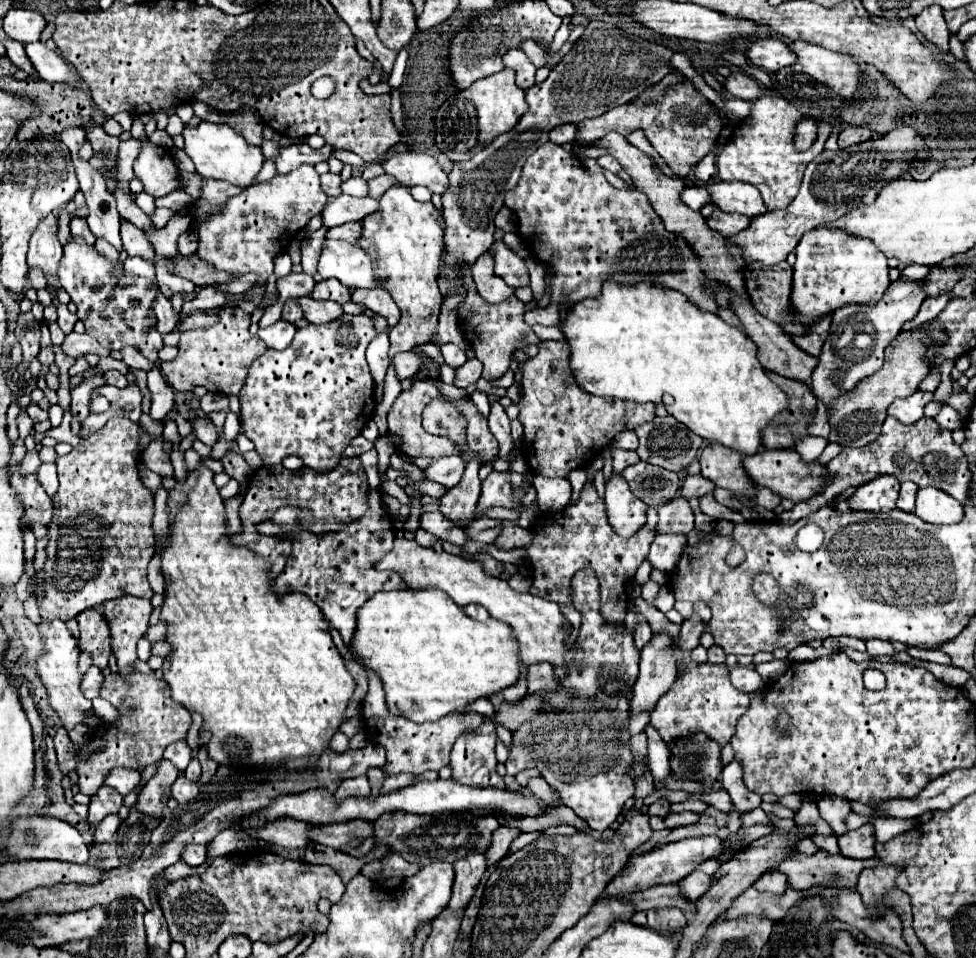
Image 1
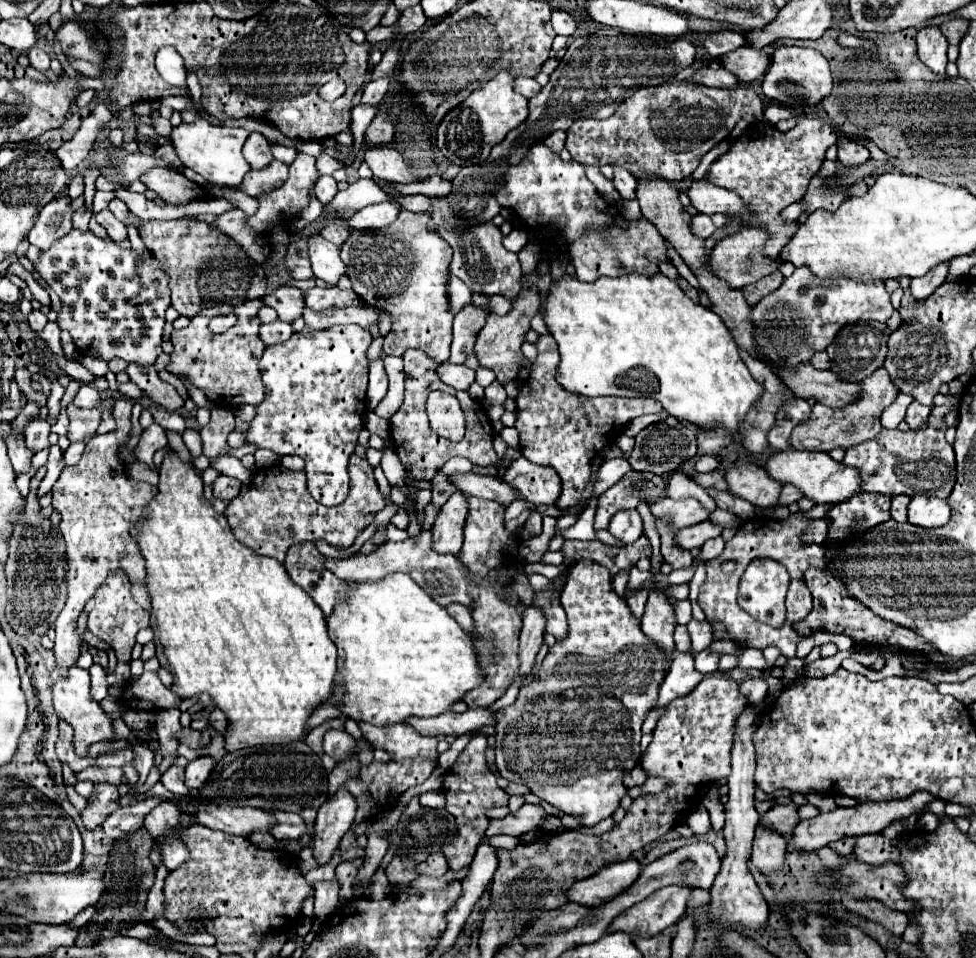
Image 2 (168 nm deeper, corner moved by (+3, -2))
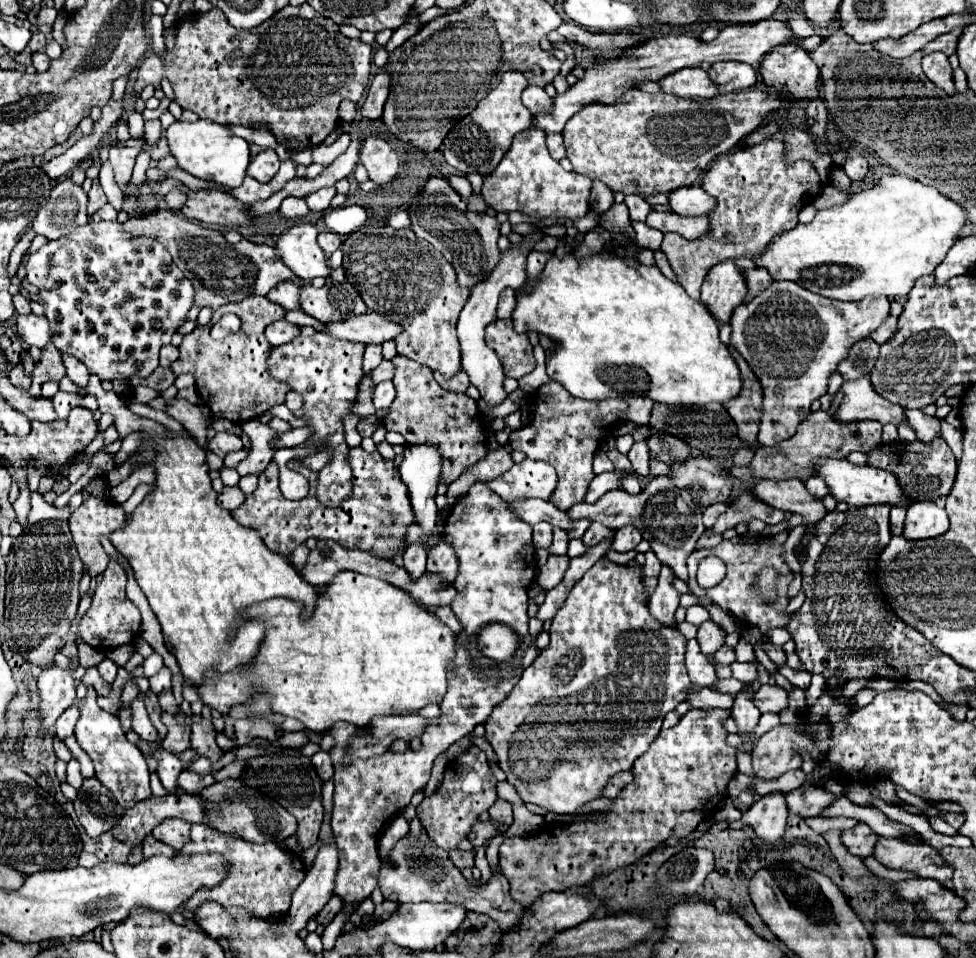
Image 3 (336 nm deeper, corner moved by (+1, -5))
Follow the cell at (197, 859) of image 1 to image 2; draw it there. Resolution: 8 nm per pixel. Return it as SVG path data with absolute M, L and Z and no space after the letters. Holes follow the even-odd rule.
M165 839L165 841L157 841L157 843L161 845L161 863L169 871L177 869L181 863L187 861L189 851L181 839Z

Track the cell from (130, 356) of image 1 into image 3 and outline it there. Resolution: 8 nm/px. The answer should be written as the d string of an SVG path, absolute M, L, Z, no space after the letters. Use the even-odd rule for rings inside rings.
M171 398L171 400L167 400L165 412L171 418L175 418L177 422L181 422L193 434L193 438L199 442L199 446L207 444L207 426L209 426L209 420L201 416L199 406L191 404L191 402L183 400L183 398Z

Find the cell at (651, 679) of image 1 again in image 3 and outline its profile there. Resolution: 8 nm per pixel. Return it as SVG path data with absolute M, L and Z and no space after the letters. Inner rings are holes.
M661 568L659 584L649 598L649 612L663 626L675 626L673 614L679 606L679 592L671 586L673 578L675 574L671 572L671 568Z

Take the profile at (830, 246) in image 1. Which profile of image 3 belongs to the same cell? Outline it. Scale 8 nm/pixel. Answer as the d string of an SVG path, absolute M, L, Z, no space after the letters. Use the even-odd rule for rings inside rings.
M791 280L773 282L749 304L735 308L731 346L749 362L765 392L759 430L761 446L775 446L795 434L797 426L809 416L811 402L827 392L827 378L847 356L847 348L855 340L867 338L887 316L889 300L885 296L857 302L829 300Z

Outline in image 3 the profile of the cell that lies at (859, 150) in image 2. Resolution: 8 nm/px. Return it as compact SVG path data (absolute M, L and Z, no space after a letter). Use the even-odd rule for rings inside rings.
M861 154L849 156L849 158L845 160L845 164L843 164L843 170L845 170L845 174L847 174L851 180L863 180L865 174L867 174L867 170L869 170L867 158L861 156Z

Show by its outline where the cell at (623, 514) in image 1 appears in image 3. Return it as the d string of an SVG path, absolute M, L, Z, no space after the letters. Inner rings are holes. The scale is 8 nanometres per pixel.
M623 526L615 532L615 538L613 538L613 544L611 548L617 550L617 552L629 552L633 548L637 548L637 544L641 542L641 532L635 530L633 526Z

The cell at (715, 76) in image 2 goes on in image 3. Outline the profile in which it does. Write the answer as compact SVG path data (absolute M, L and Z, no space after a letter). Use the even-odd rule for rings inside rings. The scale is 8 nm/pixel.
M683 68L661 82L663 92L683 96L683 98L711 98L719 94L719 84L715 84L703 68Z

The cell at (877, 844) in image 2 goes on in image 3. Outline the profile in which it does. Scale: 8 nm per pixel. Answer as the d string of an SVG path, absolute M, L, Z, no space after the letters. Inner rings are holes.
M879 838L873 856L891 870L909 870L921 878L933 878L947 888L951 880L951 868L939 860L939 852L929 844L907 844L897 838Z

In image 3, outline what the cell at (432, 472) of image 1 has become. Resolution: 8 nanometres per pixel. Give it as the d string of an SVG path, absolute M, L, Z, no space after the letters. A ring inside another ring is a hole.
M539 498L513 500L513 502L509 502L509 510L513 514L517 514L529 526L535 526L539 522L549 522L549 524L559 526L563 530L571 530L573 528L569 516L563 510L559 510L551 502L545 502L545 500L539 500Z

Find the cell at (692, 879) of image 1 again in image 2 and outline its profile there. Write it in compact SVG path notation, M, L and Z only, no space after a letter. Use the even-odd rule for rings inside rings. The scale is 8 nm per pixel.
M663 887L615 917L607 931L623 931L631 937L633 933L641 933L641 937L653 937L653 933L661 933L683 917L689 893L689 887Z

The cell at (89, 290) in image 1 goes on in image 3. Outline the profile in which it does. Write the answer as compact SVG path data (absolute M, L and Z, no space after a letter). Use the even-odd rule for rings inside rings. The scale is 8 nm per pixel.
M91 220L67 236L47 242L29 256L25 270L25 278L39 288L39 296L45 302L45 316L51 324L57 350L73 354L101 380L127 380L131 376L147 378L159 366L161 346L171 342L171 336L185 322L193 304L193 286L175 266L169 252L157 240L131 236L119 222Z

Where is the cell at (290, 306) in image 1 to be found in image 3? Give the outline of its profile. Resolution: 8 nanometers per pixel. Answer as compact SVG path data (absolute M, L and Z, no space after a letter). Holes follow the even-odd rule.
M279 282L275 288L271 288L271 292L267 294L267 300L279 304L281 308L285 308L289 312L289 310L297 310L301 306L299 294L301 294L301 288L295 282Z

